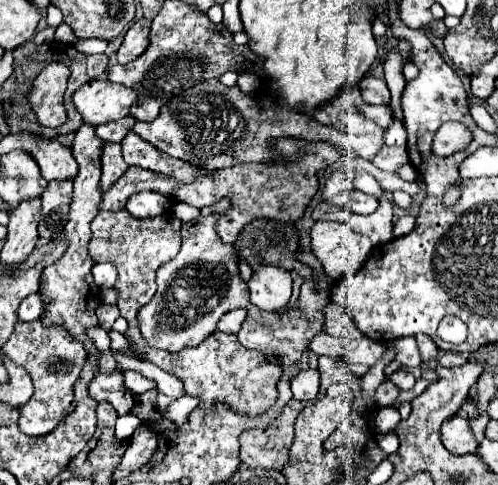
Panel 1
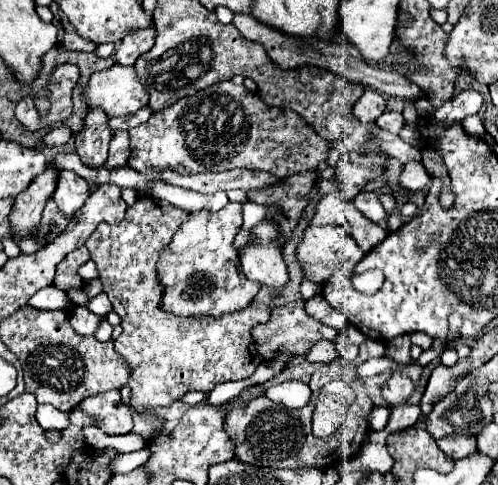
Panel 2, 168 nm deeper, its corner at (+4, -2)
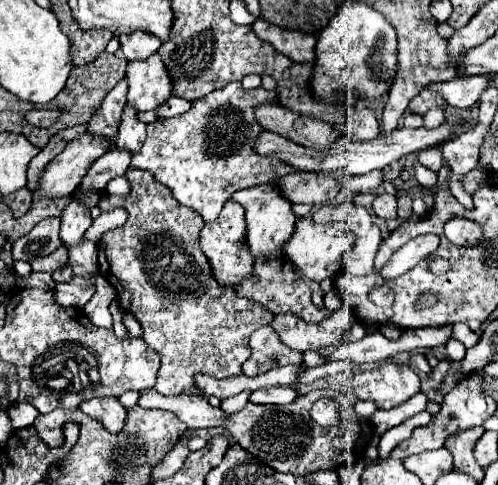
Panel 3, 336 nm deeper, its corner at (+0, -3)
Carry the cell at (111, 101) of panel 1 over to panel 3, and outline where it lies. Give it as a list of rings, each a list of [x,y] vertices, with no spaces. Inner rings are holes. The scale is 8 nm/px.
[[[158,53],[144,61],[130,61],[126,67],[128,105],[136,111],[150,111],[170,97],[170,77]]]

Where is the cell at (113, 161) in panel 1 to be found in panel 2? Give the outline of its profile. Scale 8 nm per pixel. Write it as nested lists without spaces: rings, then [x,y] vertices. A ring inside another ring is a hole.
[[[118,132],[118,134],[112,136],[110,156],[106,160],[106,166],[108,168],[124,166],[128,158],[130,158],[130,138],[128,138],[128,132]]]

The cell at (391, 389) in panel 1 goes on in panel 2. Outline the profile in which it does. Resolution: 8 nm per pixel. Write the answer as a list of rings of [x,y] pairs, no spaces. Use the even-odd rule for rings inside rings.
[[[366,338],[359,345],[359,355],[354,361],[348,362],[342,356],[338,356],[332,364],[320,366],[320,370],[314,374],[318,378],[312,376],[312,380],[310,380],[312,400],[304,408],[290,410],[290,408],[270,402],[266,396],[258,396],[244,404],[238,402],[238,406],[232,406],[224,416],[224,428],[232,436],[232,442],[236,444],[236,458],[246,464],[268,466],[268,468],[302,468],[302,466],[324,468],[324,466],[338,466],[338,462],[344,462],[346,458],[354,458],[352,454],[356,454],[360,450],[362,442],[366,442],[366,436],[370,430],[366,418],[368,418],[368,410],[374,406],[366,394],[366,388],[360,384],[356,366],[374,357],[383,356],[385,344],[383,346],[382,343],[384,342],[380,342],[380,340]],[[326,374],[330,374],[330,378],[320,378]],[[330,380],[338,380],[338,426],[342,425],[334,434],[328,436],[328,440],[324,440],[324,438],[314,438],[312,428],[310,428],[310,414],[314,410],[314,404],[316,404],[316,398],[318,398],[322,386],[328,384]],[[342,380],[350,380],[352,386]],[[354,392],[356,392],[356,400],[354,400]],[[344,418],[346,418],[345,421]]]

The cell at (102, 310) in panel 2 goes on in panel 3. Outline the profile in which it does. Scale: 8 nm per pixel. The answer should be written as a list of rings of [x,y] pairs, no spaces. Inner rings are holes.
[[[74,277],[74,283],[58,283],[54,289],[54,301],[60,307],[78,307],[84,309],[84,305],[94,295],[94,277]]]

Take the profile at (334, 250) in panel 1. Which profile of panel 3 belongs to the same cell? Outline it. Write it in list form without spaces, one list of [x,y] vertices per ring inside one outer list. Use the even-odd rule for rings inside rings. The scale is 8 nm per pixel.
[[[300,219],[296,223],[296,231],[290,237],[290,243],[284,247],[284,255],[294,263],[300,275],[308,281],[322,283],[328,277],[334,277],[340,271],[342,253],[354,245],[354,233],[350,231],[348,223],[326,223],[318,225],[312,219]]]

